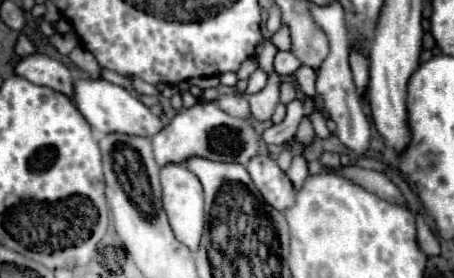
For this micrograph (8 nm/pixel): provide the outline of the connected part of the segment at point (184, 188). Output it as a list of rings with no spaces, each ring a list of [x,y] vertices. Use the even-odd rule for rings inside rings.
[[[176,164],[176,166],[164,166],[160,170],[160,182],[162,182],[164,210],[168,214],[176,238],[180,238],[180,242],[184,242],[192,252],[196,252],[204,230],[204,196],[200,180],[190,170],[184,170],[182,164]]]

